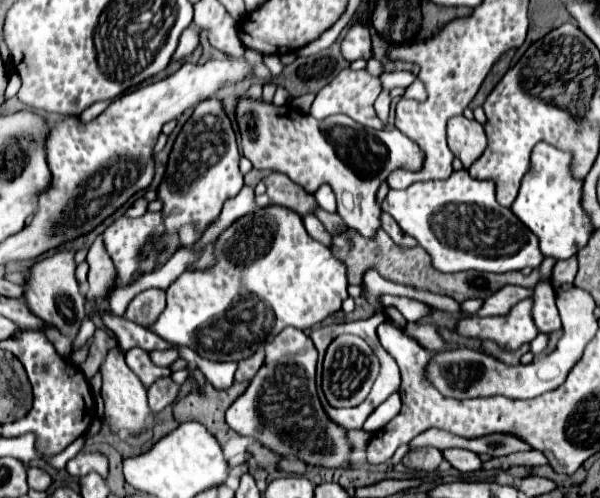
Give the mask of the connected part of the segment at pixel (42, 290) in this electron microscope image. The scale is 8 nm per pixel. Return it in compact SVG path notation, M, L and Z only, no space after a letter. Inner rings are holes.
M63 250L57 252L49 258L43 258L39 262L35 262L29 268L29 276L25 280L25 292L23 292L23 300L27 304L27 308L39 316L41 320L45 320L47 324L55 326L61 334L75 338L83 318L85 318L85 296L79 292L79 282L75 278L75 250Z

